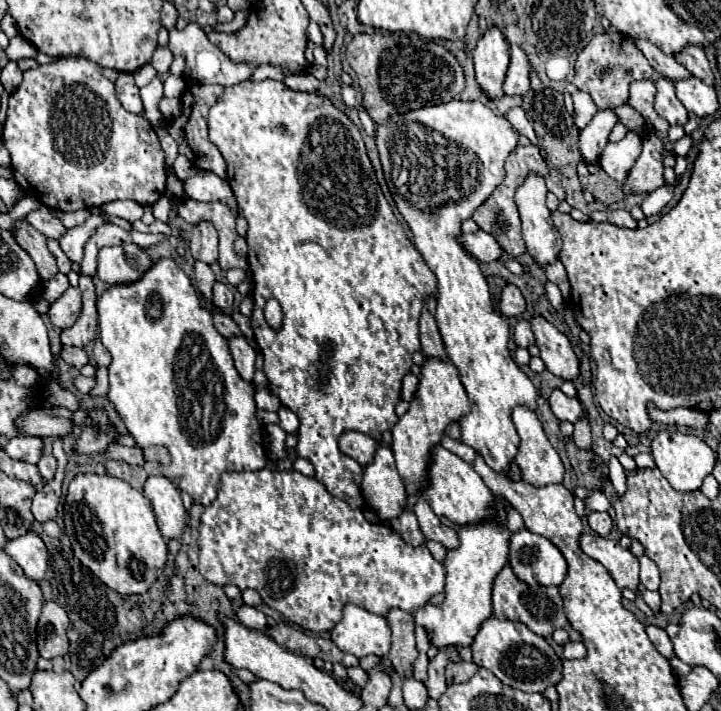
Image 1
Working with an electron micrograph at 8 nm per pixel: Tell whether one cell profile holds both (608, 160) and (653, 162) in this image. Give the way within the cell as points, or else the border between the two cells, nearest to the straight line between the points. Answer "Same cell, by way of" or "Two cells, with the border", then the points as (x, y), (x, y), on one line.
Two cells, with the border (622, 184), (623, 181), (625, 181), (626, 176), (629, 174), (630, 168), (633, 167), (635, 161), (638, 159), (638, 156), (641, 154), (642, 136)

